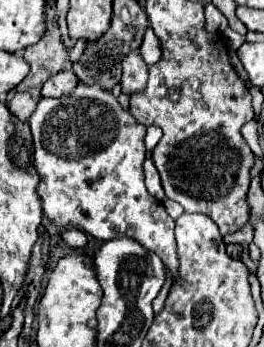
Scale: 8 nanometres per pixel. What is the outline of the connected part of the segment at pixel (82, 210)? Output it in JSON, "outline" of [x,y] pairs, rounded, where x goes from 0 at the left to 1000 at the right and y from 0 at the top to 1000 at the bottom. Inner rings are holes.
{"outline":[[[295,239],[273,268],[235,280],[152,285],[129,326],[106,343],[129,412],[129,487],[144,493],[152,527],[136,539],[159,579],[167,625],[227,666],[258,654],[295,654],[326,677],[348,677],[379,695],[417,695],[439,683],[500,683],[561,723],[591,729],[614,758],[636,769],[652,798],[667,798],[667,695],[659,695],[659,631],[629,614],[606,579],[591,579],[545,545],[538,470],[553,458],[545,389],[553,366],[530,360],[485,314],[447,297],[447,280],[424,262],[386,256],[379,245]]]}

